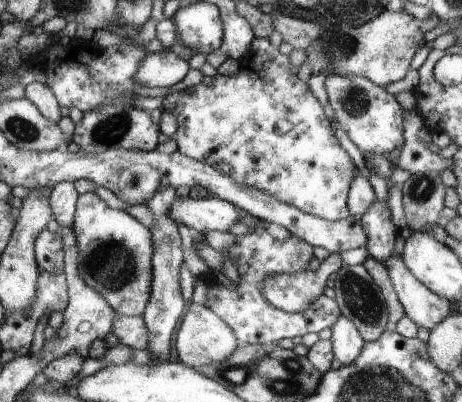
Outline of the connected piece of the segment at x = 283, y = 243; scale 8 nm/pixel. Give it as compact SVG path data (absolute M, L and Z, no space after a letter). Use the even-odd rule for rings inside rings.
M260 220L259 224L251 227L251 232L245 235L237 235L235 244L227 252L231 258L238 263L237 270L239 272L239 279L233 281L232 279L225 278L225 276L218 276L216 279L219 284L209 285L207 287L207 303L214 313L217 313L235 332L239 344L253 343L256 345L264 345L269 343L279 342L281 338L295 338L295 336L305 336L307 332L319 332L324 328L331 328L334 326L335 321L341 318L342 311L335 299L331 299L323 293L319 295L313 302L302 310L301 312L285 312L276 306L273 306L263 294L263 281L269 277L275 276L277 273L298 273L307 271L309 269L309 262L313 258L313 245L307 244L302 237L295 236L290 229L284 226L272 223L269 221Z

